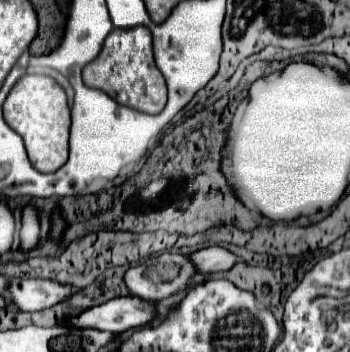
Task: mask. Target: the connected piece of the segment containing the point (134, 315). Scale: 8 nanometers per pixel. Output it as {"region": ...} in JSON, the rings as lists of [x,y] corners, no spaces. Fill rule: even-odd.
{"region":[[[134,295],[116,297],[102,305],[94,305],[84,309],[78,315],[70,315],[62,319],[60,325],[66,327],[84,327],[84,329],[100,329],[110,333],[122,333],[130,327],[140,327],[148,323],[154,315],[152,301],[142,301]]]}

